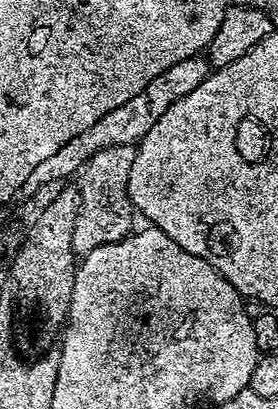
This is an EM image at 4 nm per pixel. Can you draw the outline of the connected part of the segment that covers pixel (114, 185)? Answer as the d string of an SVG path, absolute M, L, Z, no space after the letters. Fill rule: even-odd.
M121 146L99 150L84 165L80 173L79 187L81 189L81 205L75 218L75 238L73 251L78 257L83 257L99 246L122 240L134 231L133 216L135 209L129 197L129 179L131 166L127 162L126 149Z

